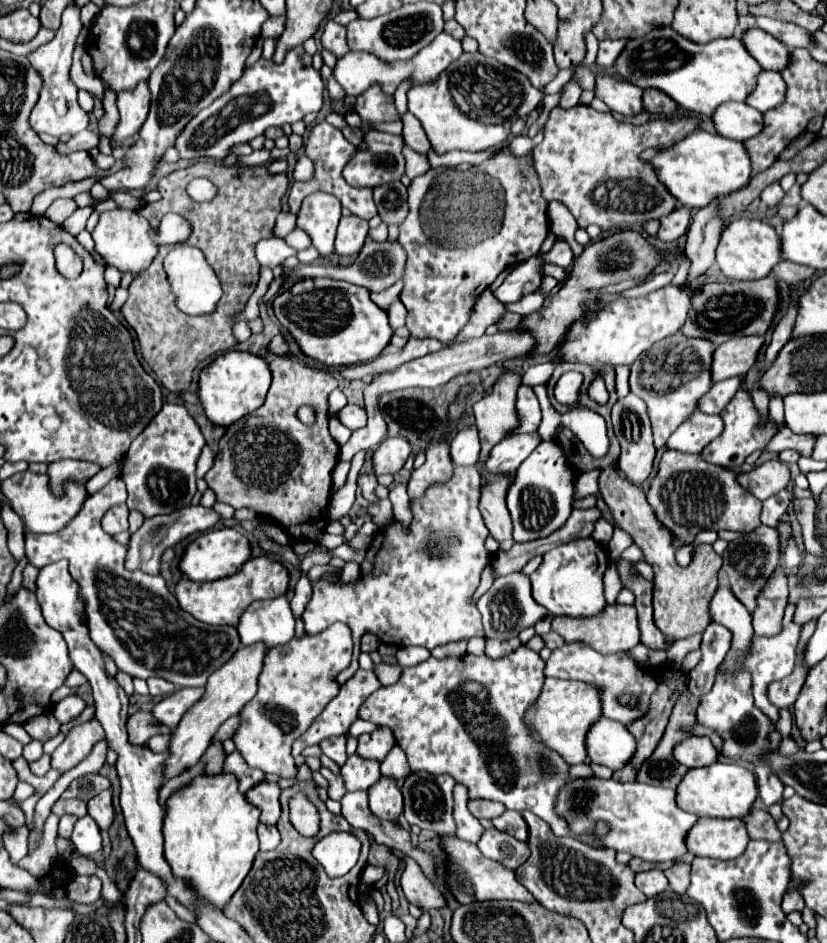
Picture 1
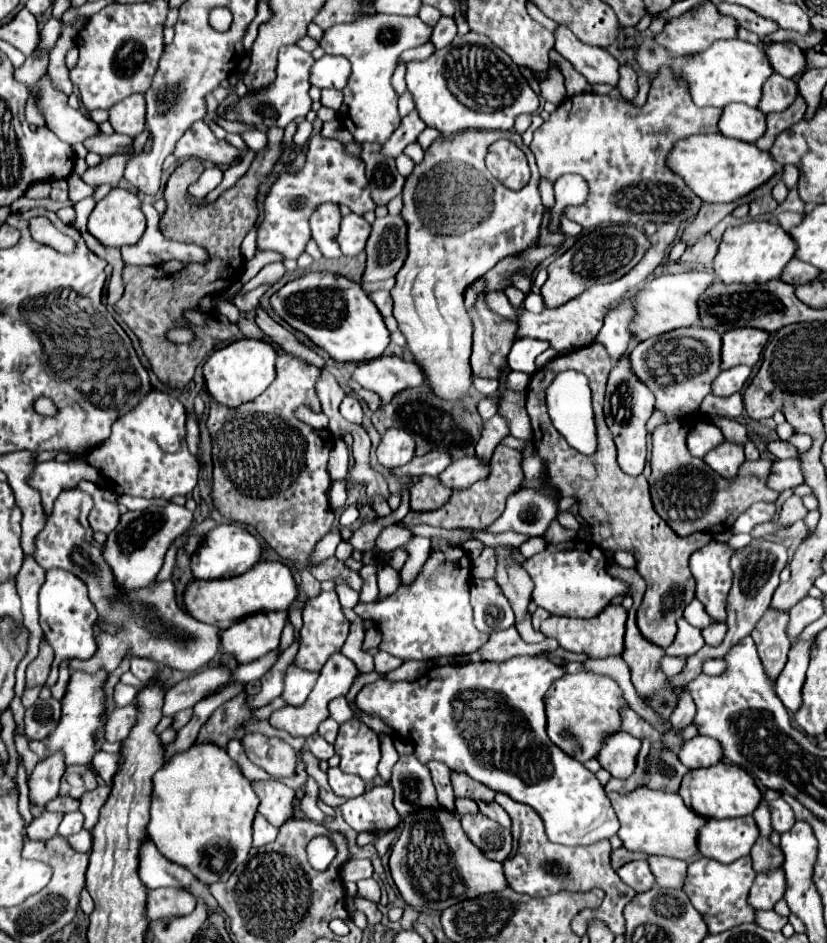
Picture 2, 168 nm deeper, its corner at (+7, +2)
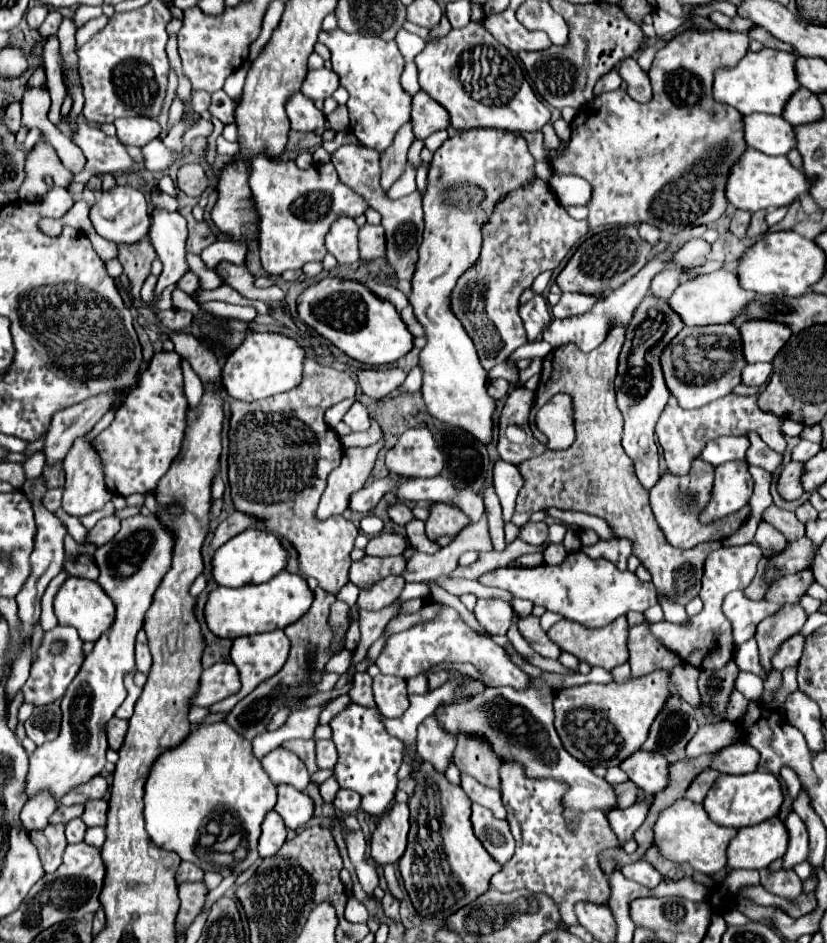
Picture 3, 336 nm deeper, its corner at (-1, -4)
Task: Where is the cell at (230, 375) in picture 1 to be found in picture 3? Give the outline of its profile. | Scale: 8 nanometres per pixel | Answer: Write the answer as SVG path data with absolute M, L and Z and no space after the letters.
M248 333L244 343L226 359L226 365L222 367L222 383L228 395L238 401L260 401L296 387L302 379L302 361L304 347L300 347L294 337L276 333Z

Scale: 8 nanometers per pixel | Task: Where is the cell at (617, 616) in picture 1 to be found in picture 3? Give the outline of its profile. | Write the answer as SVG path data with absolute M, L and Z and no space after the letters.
M618 617L616 621L612 621L612 625L606 625L602 629L588 629L580 623L560 619L558 623L554 623L550 627L548 637L562 651L568 651L568 653L576 655L578 659L584 659L590 665L600 665L604 669L614 669L616 665L622 665L624 661L628 661L628 645L626 645L628 643L628 623L626 623L626 617Z

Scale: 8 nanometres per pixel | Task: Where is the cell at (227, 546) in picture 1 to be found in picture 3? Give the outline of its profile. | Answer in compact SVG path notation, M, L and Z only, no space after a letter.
M246 529L222 545L212 557L212 577L222 587L242 587L252 583L266 583L286 567L288 555L276 535L262 529Z

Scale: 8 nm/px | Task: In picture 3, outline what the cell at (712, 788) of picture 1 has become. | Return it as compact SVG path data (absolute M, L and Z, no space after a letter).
M754 771L744 775L720 775L716 783L710 787L710 791L706 793L706 799L702 805L714 823L740 829L740 827L756 825L770 817L776 817L782 801L784 801L784 795L778 779L774 775Z

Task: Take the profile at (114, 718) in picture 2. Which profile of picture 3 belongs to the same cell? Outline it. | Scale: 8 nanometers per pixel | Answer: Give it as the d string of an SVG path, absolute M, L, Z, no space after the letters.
M112 717L106 725L106 735L108 735L108 745L118 751L124 743L124 737L126 737L126 731L128 731L128 721L126 719L118 719L118 717Z

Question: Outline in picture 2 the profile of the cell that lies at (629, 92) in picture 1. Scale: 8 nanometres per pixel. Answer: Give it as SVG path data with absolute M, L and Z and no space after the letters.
M556 25L556 43L554 49L568 59L576 71L580 71L592 85L596 83L618 83L618 61L600 47L586 45L574 37L574 33L564 27Z

